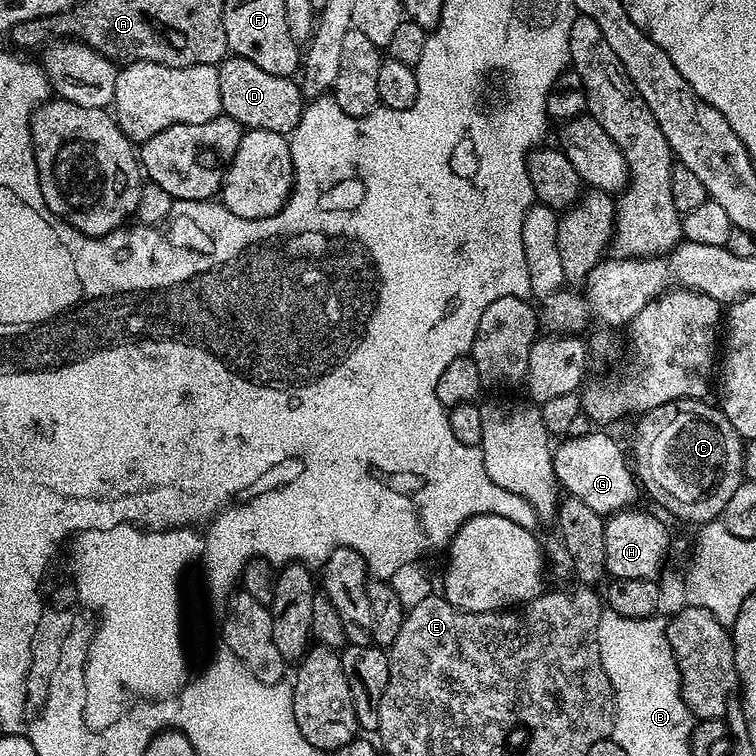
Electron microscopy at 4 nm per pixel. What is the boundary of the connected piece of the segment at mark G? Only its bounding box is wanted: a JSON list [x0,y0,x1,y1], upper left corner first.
[552,430,638,514]

